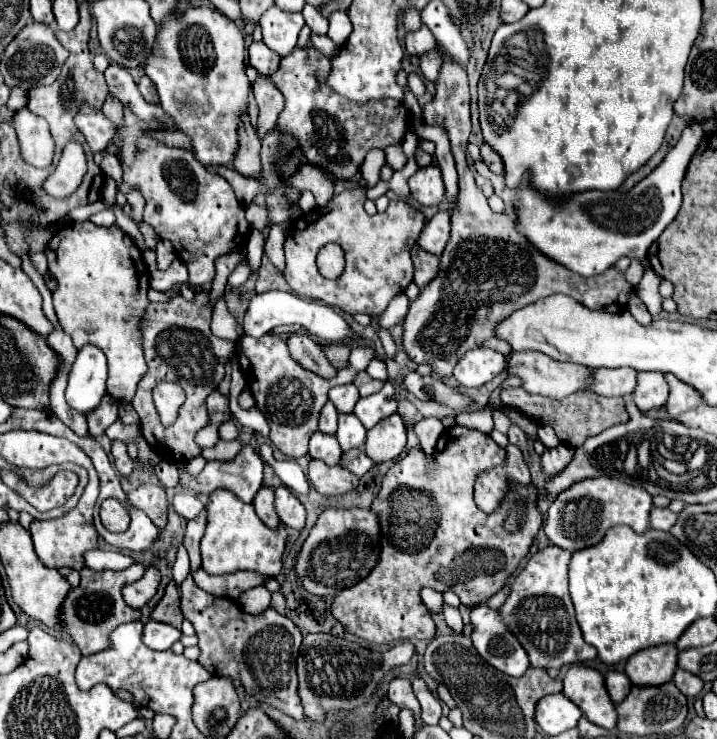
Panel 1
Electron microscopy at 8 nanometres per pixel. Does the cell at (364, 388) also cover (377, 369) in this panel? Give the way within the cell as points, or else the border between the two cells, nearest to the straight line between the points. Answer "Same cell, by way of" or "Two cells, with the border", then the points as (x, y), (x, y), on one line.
Two cells, with the border (366, 370), (368, 376), (371, 376), (373, 379), (378, 379), (379, 381), (384, 382)

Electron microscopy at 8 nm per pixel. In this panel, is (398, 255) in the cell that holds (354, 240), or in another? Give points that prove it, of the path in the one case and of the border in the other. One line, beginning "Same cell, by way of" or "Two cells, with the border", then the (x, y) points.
Same cell, by way of (390, 268)

